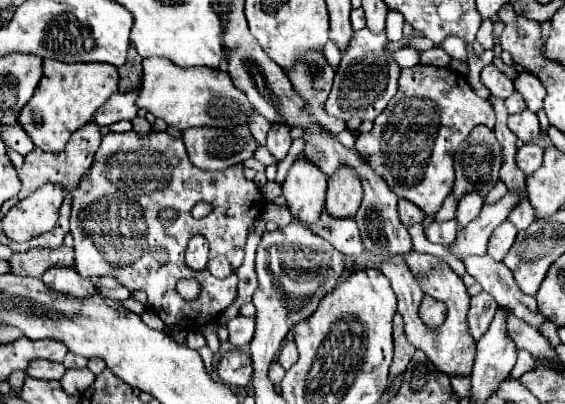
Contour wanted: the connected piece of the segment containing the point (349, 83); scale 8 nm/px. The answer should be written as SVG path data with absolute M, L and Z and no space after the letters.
M365 27L353 33L349 49L343 53L341 65L335 73L331 93L325 101L325 111L329 115L343 121L349 121L351 117L373 121L387 107L391 97L397 93L397 79L399 79L399 67L391 59L391 53L385 51L387 41L389 39L385 31L377 35Z

